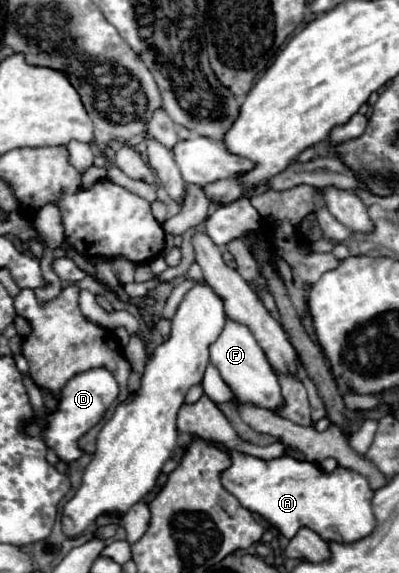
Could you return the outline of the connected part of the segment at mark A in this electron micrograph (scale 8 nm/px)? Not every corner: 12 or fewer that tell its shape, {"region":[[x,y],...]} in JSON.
{"region":[[229,451],[221,477],[245,509],[287,539],[327,543],[373,531],[359,473],[287,455]]}

